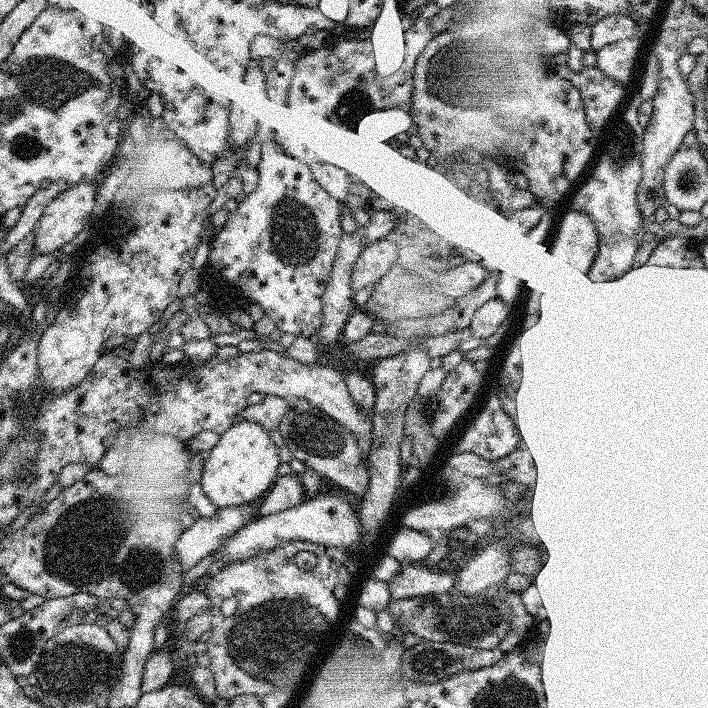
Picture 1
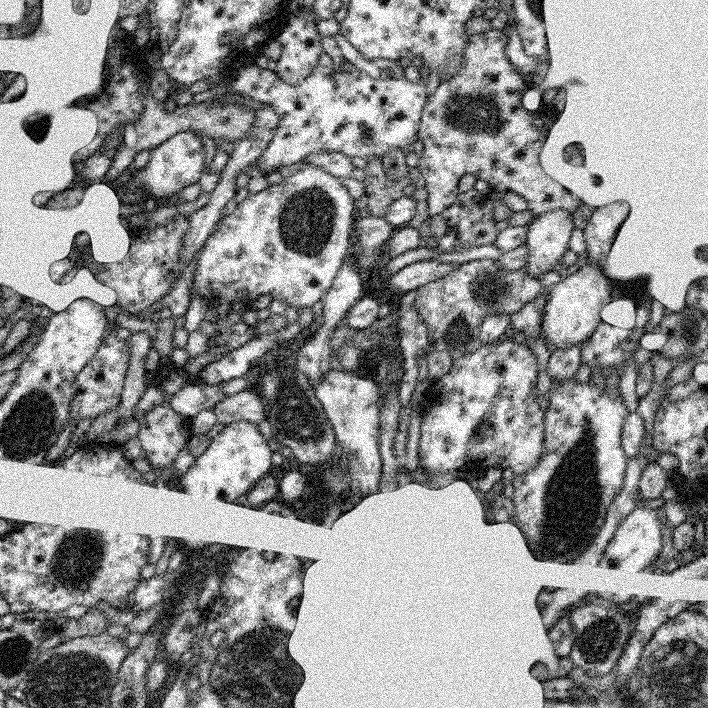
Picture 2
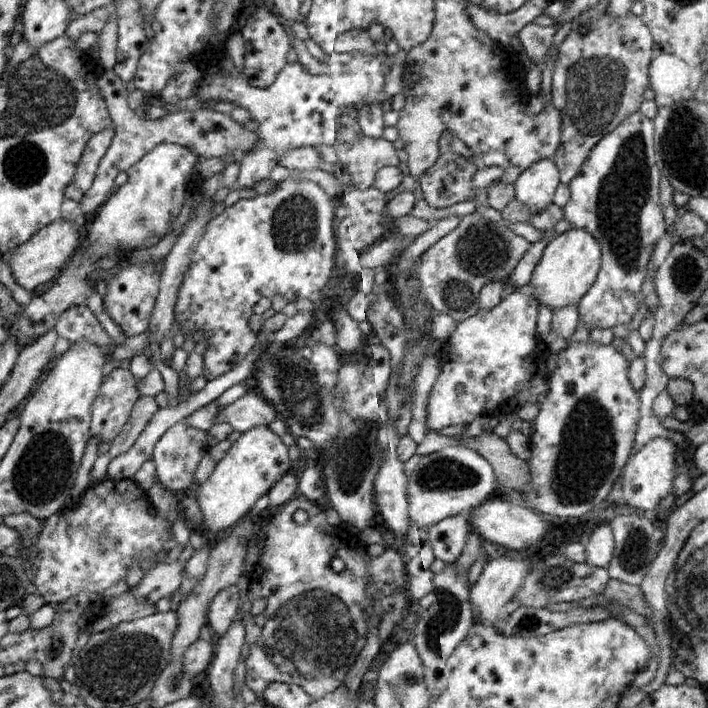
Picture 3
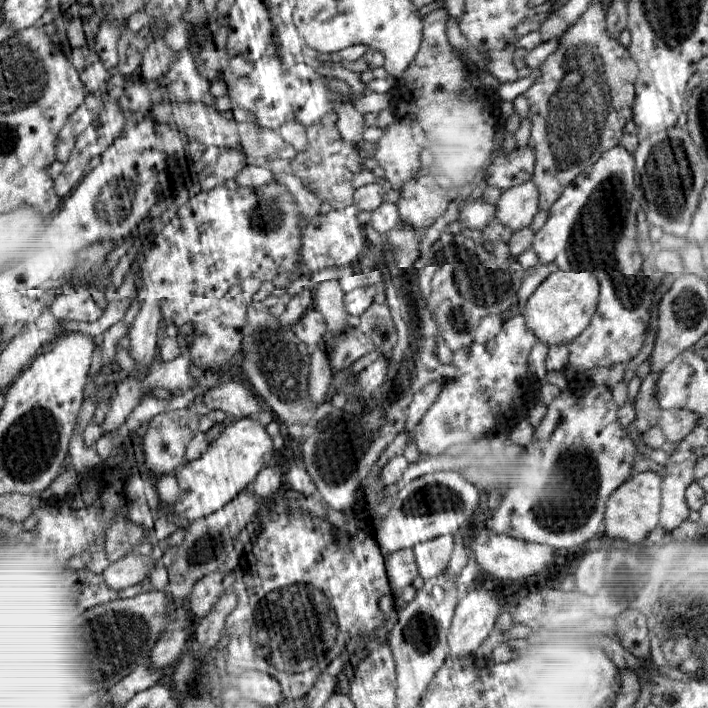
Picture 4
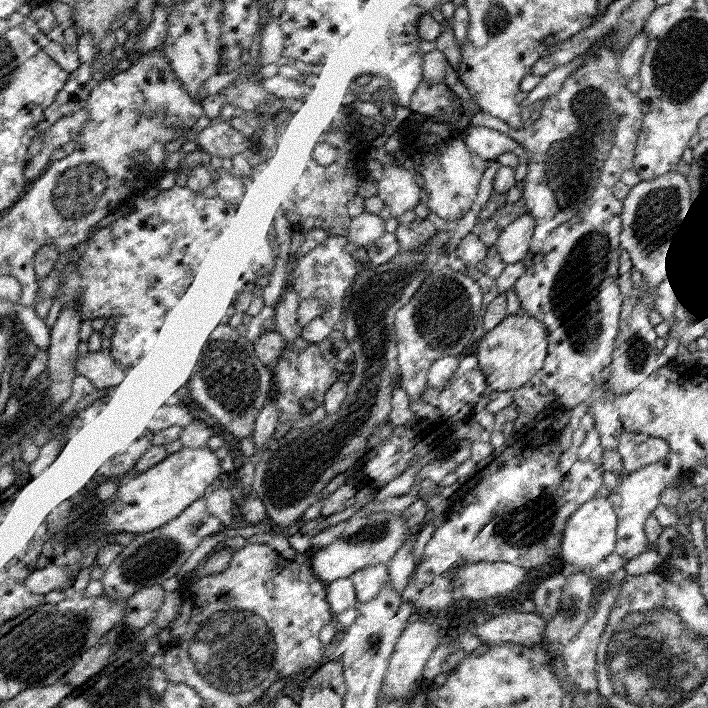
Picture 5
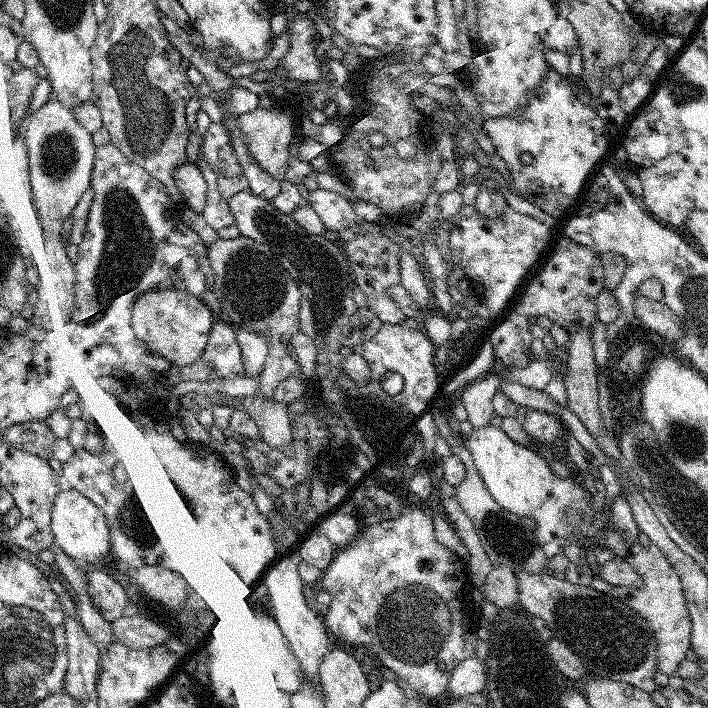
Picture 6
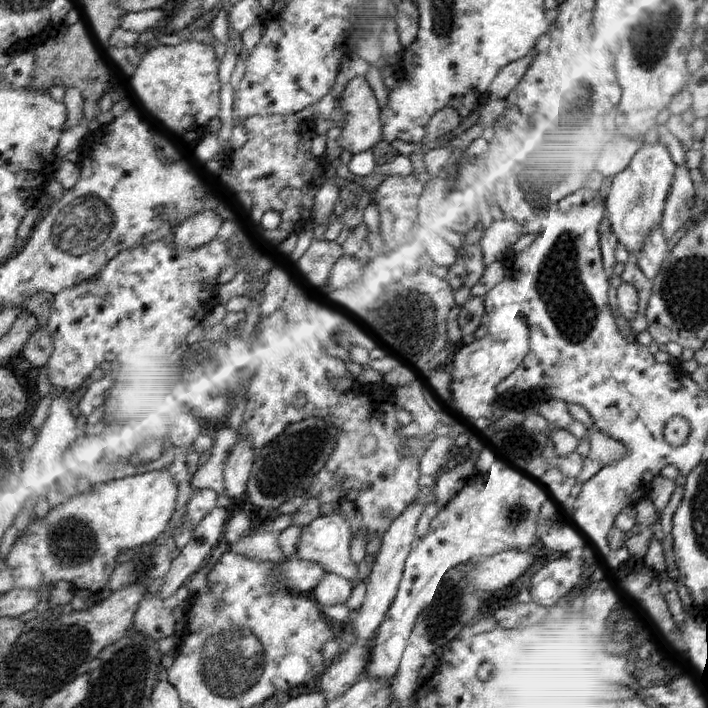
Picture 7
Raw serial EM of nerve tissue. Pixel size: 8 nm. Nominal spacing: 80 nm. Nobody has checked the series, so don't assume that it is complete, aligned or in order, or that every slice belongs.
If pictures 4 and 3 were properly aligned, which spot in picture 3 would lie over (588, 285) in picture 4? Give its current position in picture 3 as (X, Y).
(586, 255)

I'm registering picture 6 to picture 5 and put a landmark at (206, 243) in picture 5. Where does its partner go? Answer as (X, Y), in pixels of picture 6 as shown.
(472, 255)

